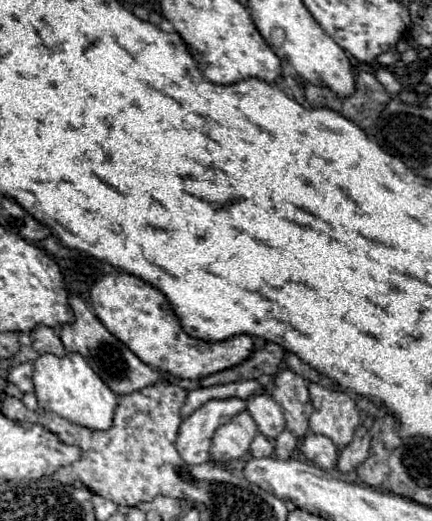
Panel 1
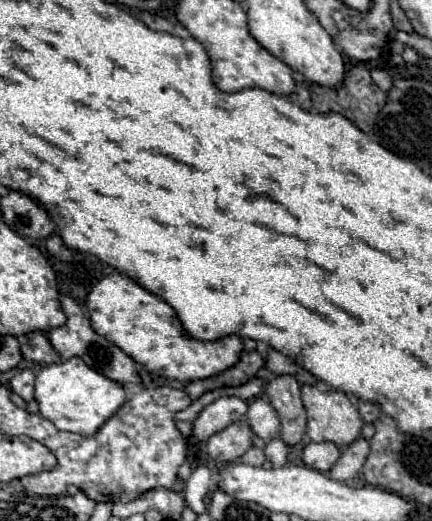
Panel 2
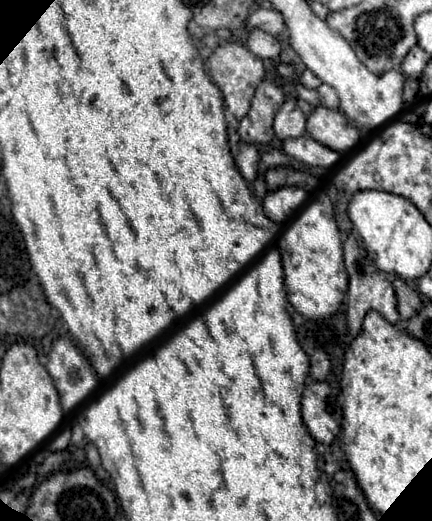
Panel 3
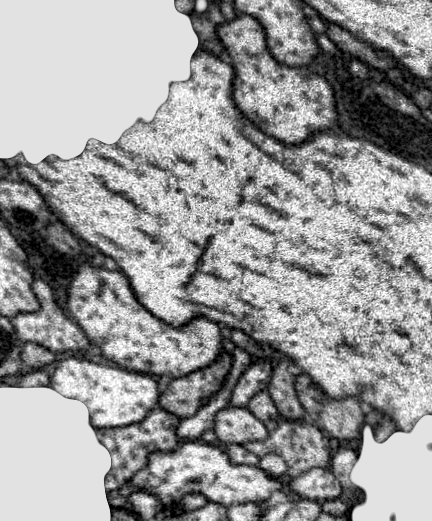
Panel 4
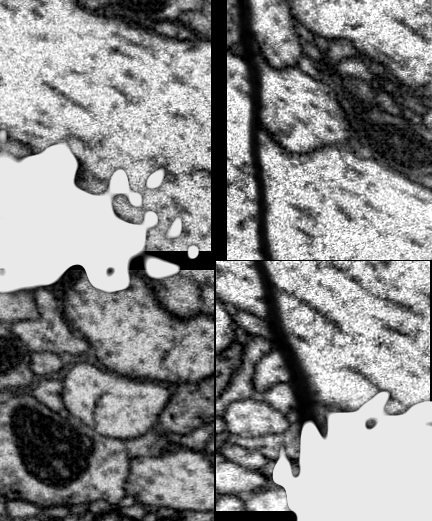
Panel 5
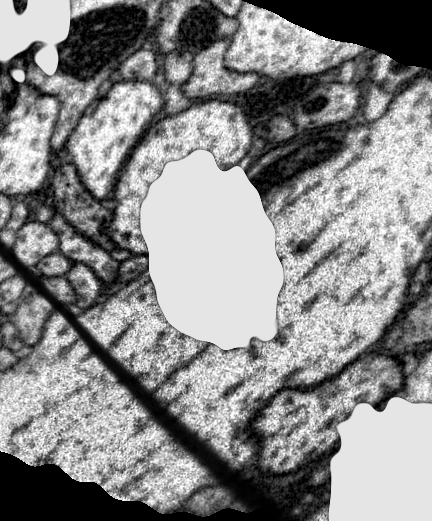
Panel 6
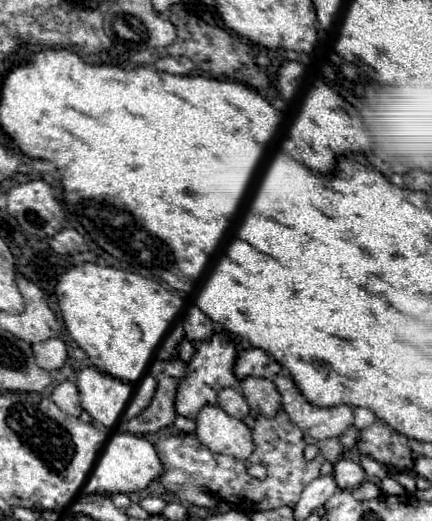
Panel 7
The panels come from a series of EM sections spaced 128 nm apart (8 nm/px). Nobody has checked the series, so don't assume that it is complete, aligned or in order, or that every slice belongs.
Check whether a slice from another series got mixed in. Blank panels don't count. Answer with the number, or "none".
none

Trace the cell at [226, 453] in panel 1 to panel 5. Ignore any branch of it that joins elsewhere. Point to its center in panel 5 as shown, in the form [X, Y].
[248, 418]

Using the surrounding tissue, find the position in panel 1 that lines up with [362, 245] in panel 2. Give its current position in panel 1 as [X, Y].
[360, 246]

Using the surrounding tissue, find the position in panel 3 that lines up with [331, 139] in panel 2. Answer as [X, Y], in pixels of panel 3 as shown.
[61, 293]

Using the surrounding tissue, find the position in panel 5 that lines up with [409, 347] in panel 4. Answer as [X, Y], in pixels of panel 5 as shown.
[381, 351]

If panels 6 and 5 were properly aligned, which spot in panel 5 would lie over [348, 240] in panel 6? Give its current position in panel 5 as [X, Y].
[160, 120]

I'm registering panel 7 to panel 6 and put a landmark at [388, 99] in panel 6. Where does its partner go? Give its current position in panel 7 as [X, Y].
[12, 162]

